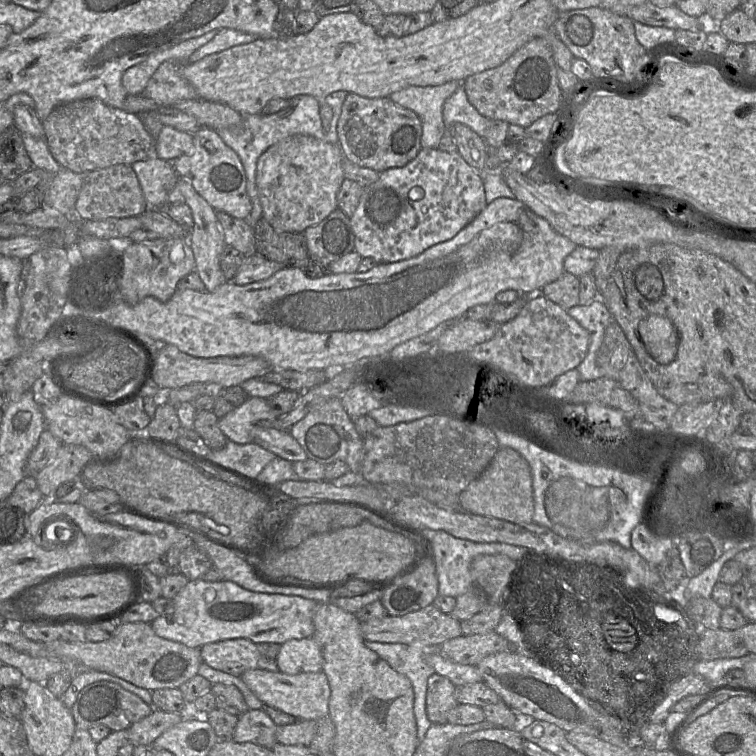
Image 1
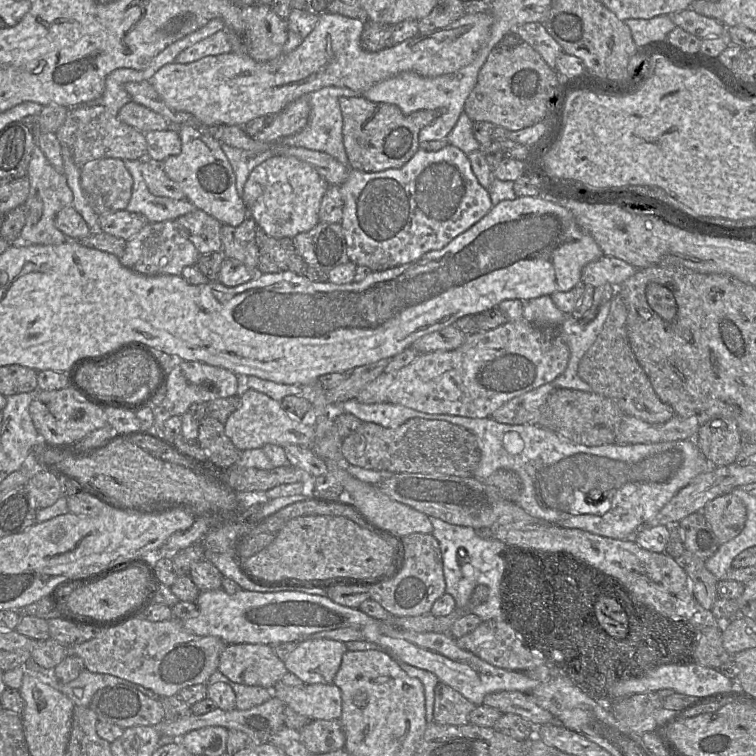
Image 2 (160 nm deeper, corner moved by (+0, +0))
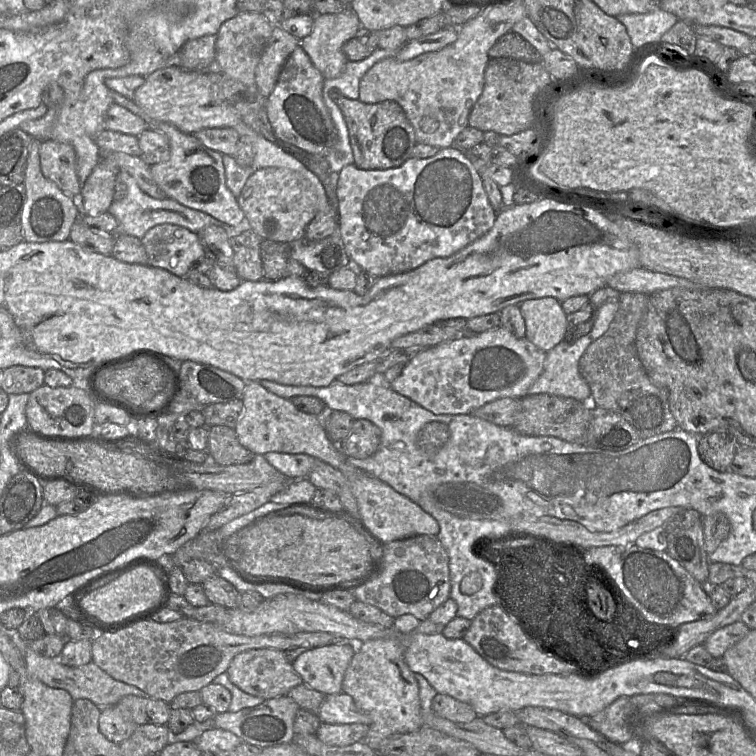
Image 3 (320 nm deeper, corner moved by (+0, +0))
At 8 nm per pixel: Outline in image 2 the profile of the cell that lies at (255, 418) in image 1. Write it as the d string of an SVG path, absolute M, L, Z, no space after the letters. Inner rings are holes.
M254 389L239 393L241 402L224 423L225 434L239 450L262 448L266 444L282 447L298 444L313 450L314 427L312 416L308 420L296 419L288 414L281 403Z

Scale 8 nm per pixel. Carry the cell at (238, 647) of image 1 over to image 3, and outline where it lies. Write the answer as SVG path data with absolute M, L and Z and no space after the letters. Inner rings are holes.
M274 648L250 649L240 652L231 660L226 673L230 681L242 691L264 699L287 695L292 688L304 683L284 651Z

